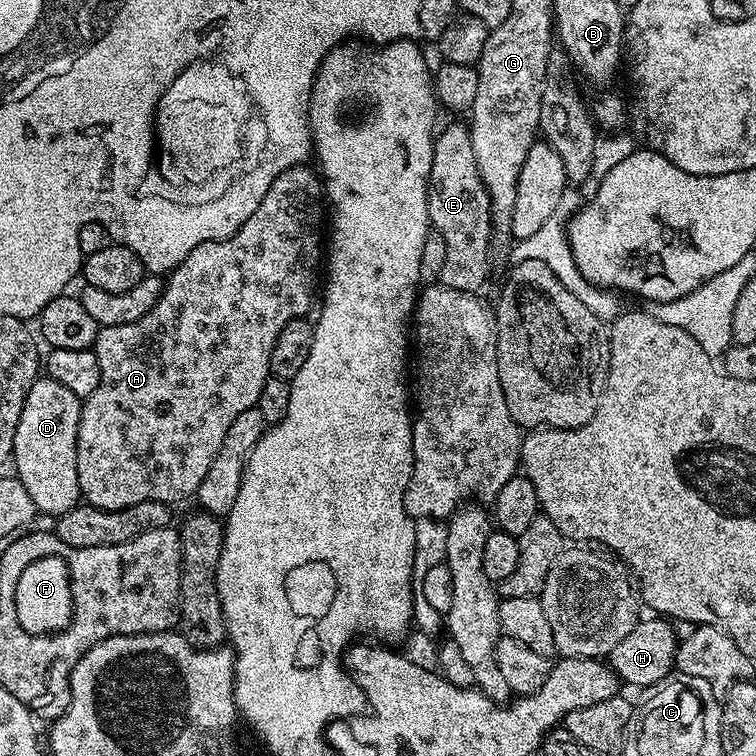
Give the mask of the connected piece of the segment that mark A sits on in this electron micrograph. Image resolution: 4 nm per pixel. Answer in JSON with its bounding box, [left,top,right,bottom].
[78,166,326,510]

